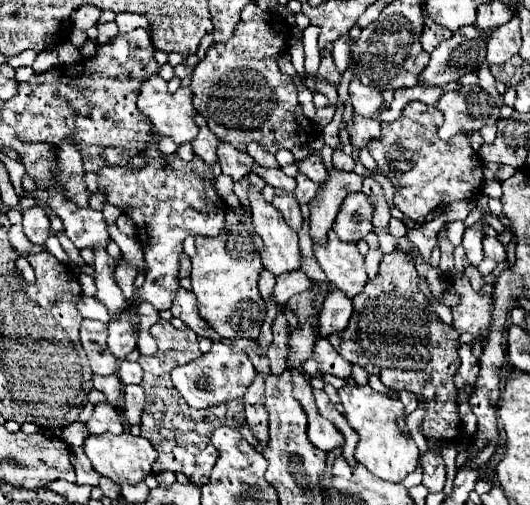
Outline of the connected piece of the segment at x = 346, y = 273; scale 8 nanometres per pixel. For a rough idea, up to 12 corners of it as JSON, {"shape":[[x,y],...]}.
{"shape":[[329,230],[313,254],[335,288],[363,292],[367,272],[355,244]]}

